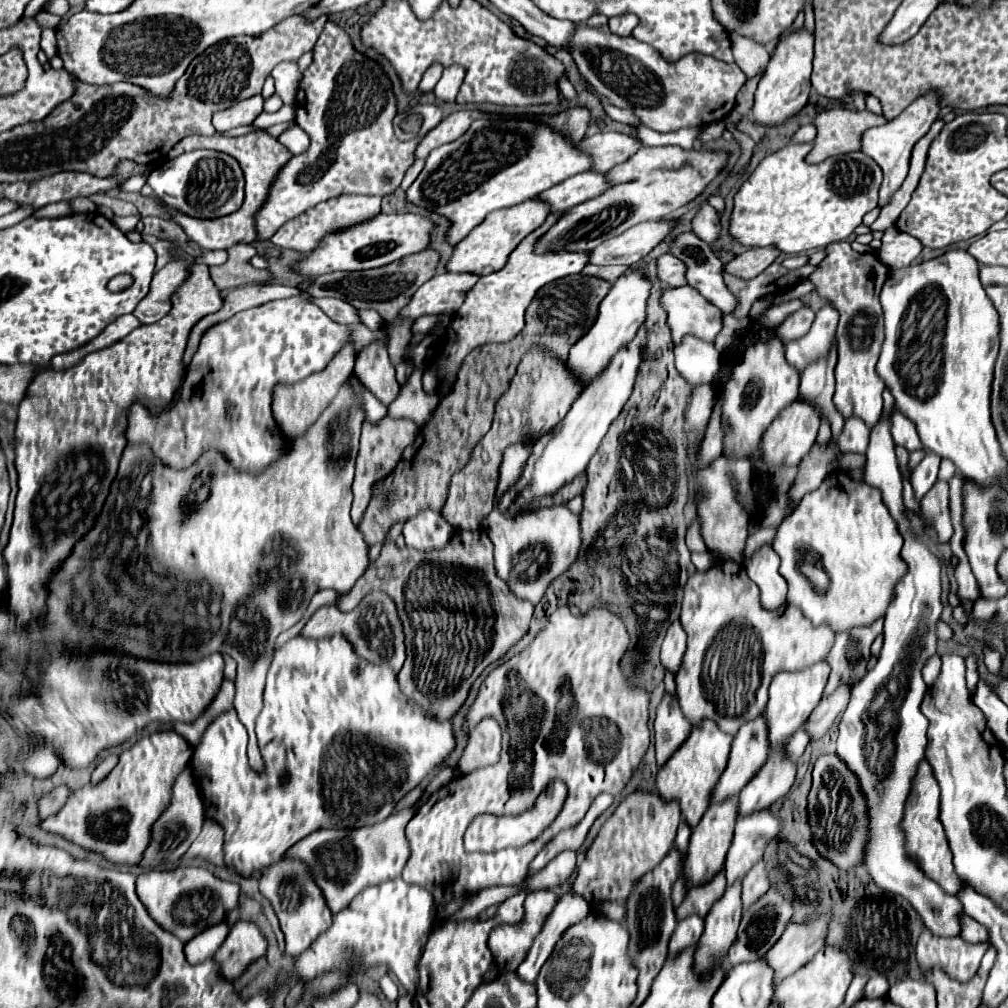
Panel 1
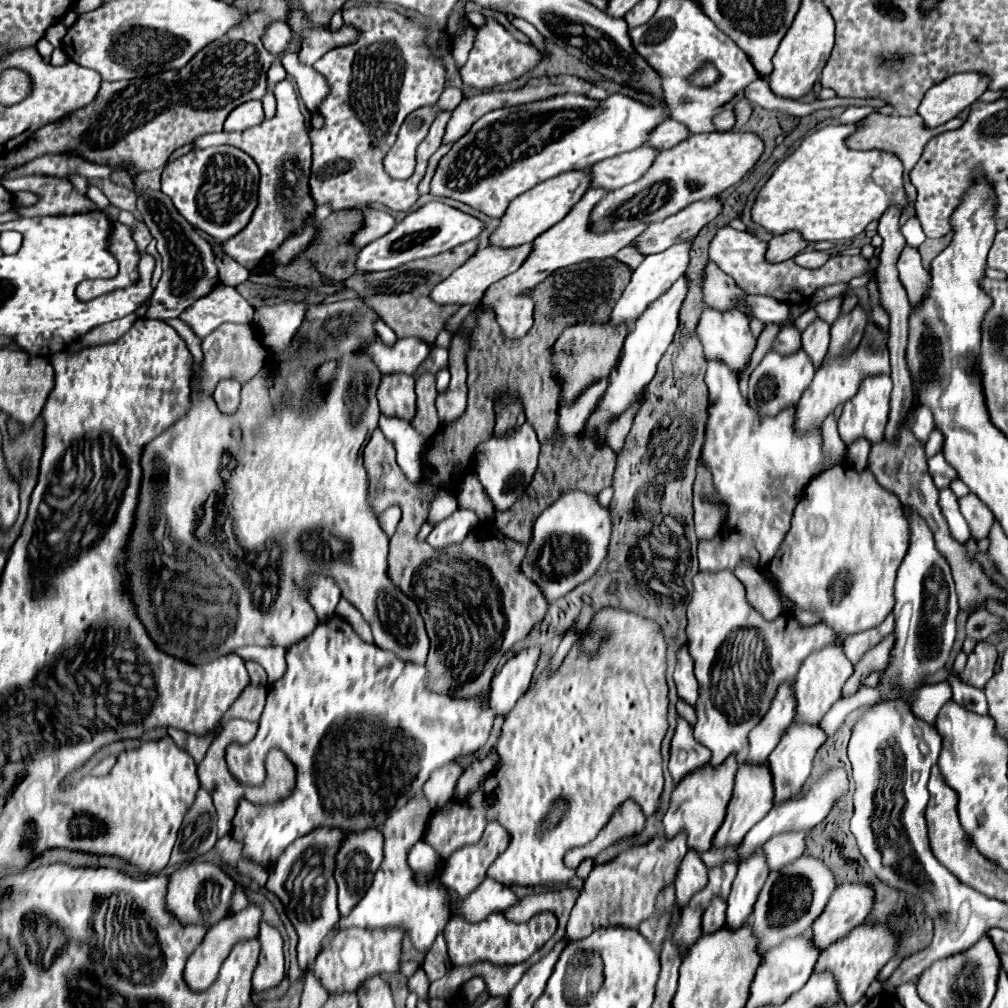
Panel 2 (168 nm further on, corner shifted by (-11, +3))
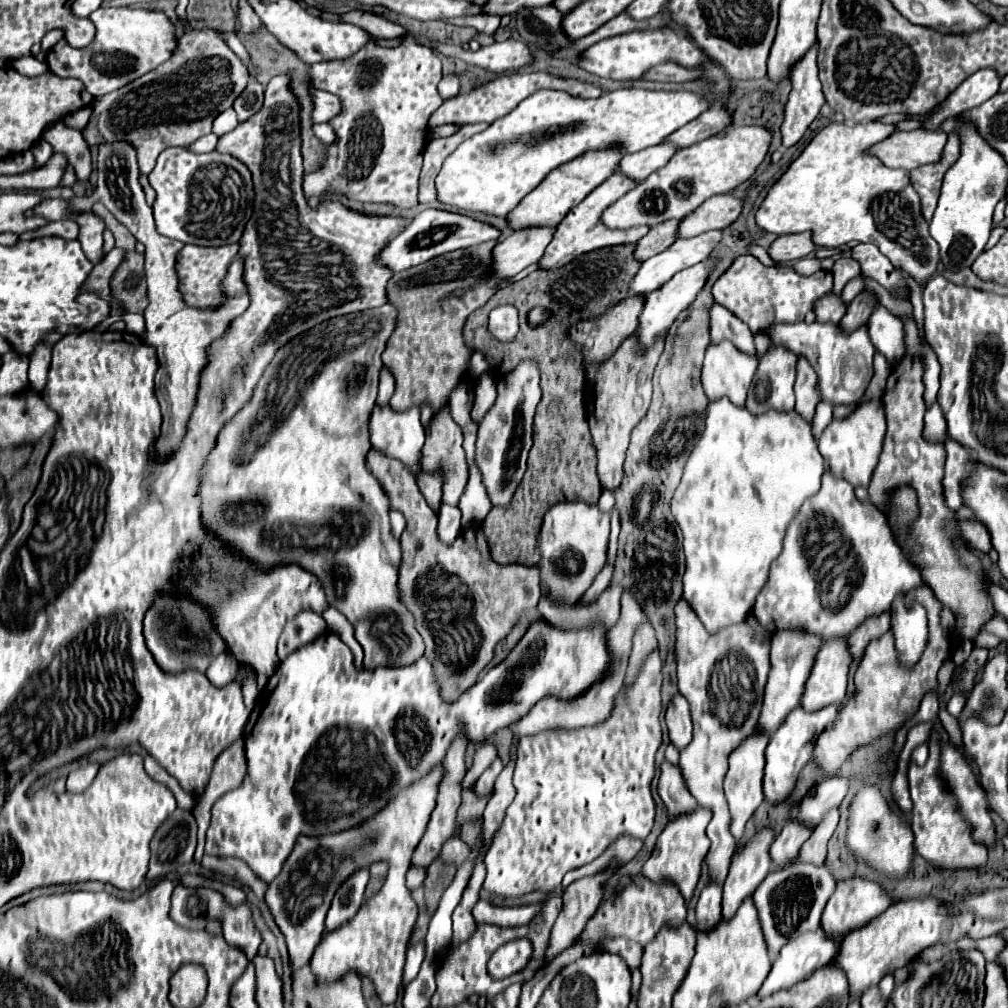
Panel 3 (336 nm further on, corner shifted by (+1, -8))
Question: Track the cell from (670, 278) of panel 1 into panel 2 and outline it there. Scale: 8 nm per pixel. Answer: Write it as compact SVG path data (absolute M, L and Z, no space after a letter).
M714 262L706 266L706 304L718 312L738 310L752 318L746 302L746 292L736 286L736 282L726 276Z

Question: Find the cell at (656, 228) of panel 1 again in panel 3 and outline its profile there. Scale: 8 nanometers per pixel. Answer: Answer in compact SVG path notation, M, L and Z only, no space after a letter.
M730 193L710 197L696 211L692 211L680 221L676 235L680 239L690 235L700 235L712 229L724 229L738 219L740 211L742 211L742 199Z

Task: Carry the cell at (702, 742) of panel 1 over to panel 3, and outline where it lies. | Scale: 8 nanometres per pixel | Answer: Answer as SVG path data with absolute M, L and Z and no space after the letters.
M702 807L694 809L690 815L676 815L674 819L670 819L658 837L658 843L656 843L650 859L644 863L642 873L652 881L672 879L680 887L680 893L684 895L684 899L690 901L694 887L700 879L702 861L710 847L710 839L706 835L706 827L708 827L710 819L712 819L710 809L702 809Z

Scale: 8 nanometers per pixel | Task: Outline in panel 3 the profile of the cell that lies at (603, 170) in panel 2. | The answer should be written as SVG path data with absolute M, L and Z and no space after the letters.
M660 143L648 149L642 149L638 153L626 153L614 173L622 173L626 179L632 181L644 181L652 171L664 167L668 159L678 151L672 143Z

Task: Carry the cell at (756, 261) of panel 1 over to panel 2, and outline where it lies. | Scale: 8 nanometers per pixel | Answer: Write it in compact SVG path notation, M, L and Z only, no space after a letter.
M792 230L780 236L774 236L768 244L768 252L766 252L766 260L768 262L784 262L786 258L794 258L798 252L806 250L808 242L802 240L802 234Z

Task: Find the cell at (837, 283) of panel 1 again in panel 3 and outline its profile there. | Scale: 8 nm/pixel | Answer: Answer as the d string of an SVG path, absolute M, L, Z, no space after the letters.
M866 399L858 403L856 409L846 419L842 419L842 423L830 423L824 429L822 437L818 439L818 449L828 463L828 469L834 471L834 475L842 475L842 479L852 483L854 487L858 485L868 487L870 475L882 451L884 433L886 433L886 415L882 411L882 401Z

